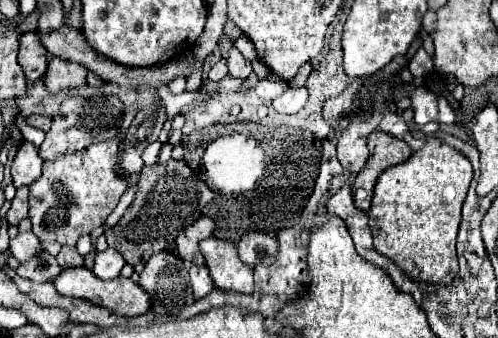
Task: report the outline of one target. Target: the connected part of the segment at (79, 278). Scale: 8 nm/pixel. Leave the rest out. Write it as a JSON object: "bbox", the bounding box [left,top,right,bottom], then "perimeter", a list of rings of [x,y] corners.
{"bbox":[54,267,150,317],"perimeter":[[[74,267],[74,269],[64,269],[56,279],[54,279],[54,287],[60,295],[64,297],[80,297],[80,299],[88,299],[94,305],[106,307],[110,311],[114,311],[116,315],[122,317],[138,317],[144,315],[150,309],[150,295],[132,279],[124,279],[124,277],[116,277],[112,281],[102,281],[100,277],[96,277],[90,269],[86,267]]]}

